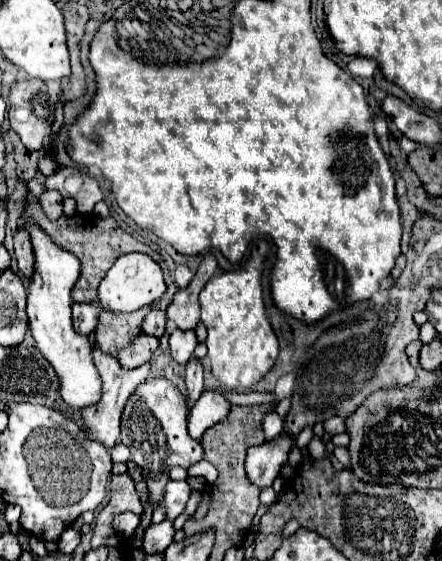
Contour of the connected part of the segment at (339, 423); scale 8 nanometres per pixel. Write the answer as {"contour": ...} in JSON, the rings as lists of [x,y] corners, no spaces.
{"contour":[[[336,415],[336,417],[330,417],[326,423],[324,423],[324,429],[330,433],[330,435],[336,435],[336,433],[344,433],[346,431],[346,419]]]}

